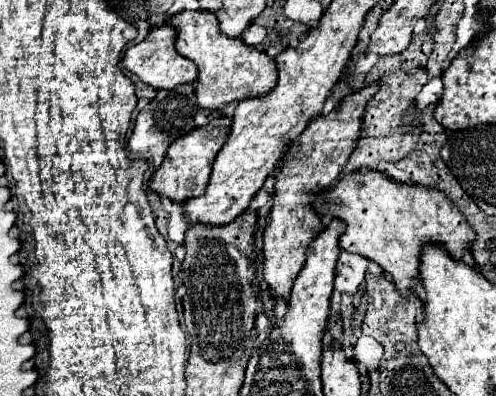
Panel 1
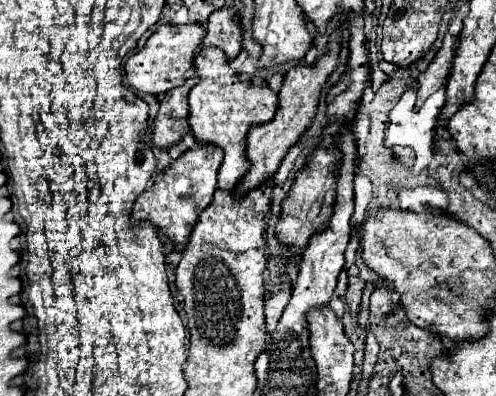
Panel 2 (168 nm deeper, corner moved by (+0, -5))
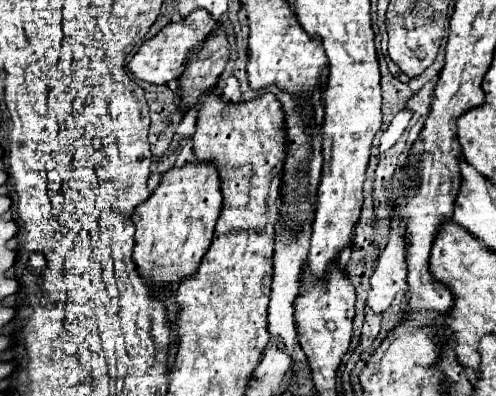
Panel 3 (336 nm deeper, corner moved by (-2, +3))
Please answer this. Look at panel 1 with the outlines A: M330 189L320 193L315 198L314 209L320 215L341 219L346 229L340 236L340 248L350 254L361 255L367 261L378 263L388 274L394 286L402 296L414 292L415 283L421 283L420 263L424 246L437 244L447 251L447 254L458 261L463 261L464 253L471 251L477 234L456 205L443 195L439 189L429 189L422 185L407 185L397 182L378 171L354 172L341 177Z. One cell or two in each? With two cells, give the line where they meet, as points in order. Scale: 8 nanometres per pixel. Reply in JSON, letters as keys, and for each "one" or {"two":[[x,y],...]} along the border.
{"A":"one"}

